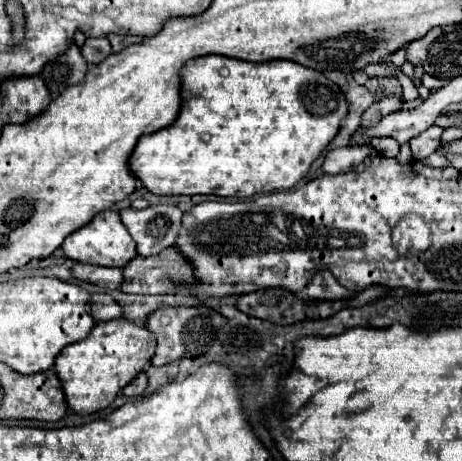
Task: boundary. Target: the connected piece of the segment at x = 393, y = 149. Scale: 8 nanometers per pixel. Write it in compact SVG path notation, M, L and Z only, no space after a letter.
M373 137L371 145L375 145L375 151L387 157L397 157L399 155L399 143L393 137Z

